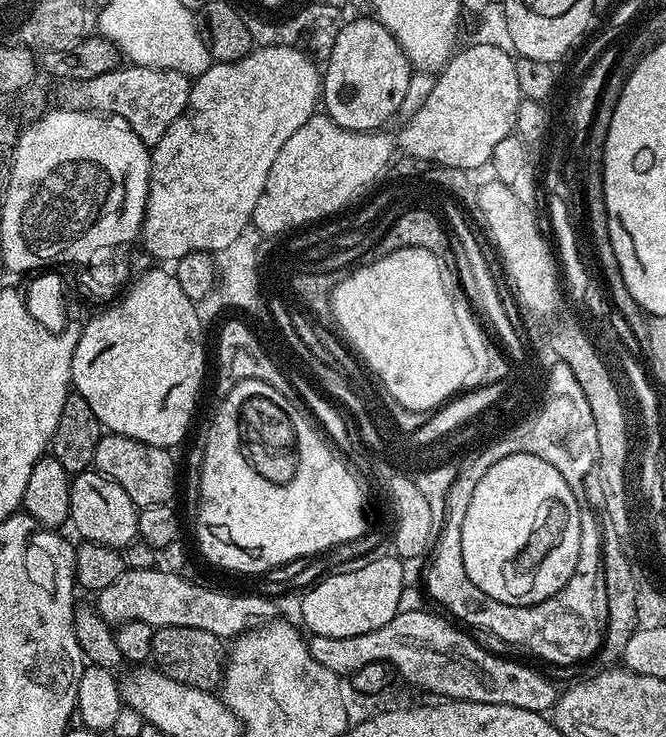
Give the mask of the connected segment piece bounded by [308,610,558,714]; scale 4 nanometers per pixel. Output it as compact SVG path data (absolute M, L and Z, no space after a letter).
M401 610L386 622L386 626L378 626L378 630L370 630L370 634L354 634L354 638L312 636L308 640L308 649L326 670L334 670L341 678L350 678L370 662L382 662L393 669L399 679L401 676L406 683L424 692L433 692L436 698L518 706L518 710L541 714L555 709L558 692L550 677L543 676L528 664L487 652L467 636L467 631L440 616L432 612Z

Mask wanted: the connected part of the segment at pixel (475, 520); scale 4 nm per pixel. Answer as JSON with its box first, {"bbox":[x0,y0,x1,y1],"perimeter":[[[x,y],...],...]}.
{"bbox":[462,453,581,608],"perimeter":[[[514,453],[509,457],[502,458],[501,461],[494,462],[490,470],[482,477],[482,482],[478,482],[474,495],[470,498],[470,507],[466,509],[466,518],[462,518],[462,562],[466,566],[466,574],[470,574],[470,582],[482,590],[482,594],[490,594],[490,598],[498,598],[498,602],[509,604],[510,606],[522,606],[528,608],[531,604],[542,602],[551,596],[561,595],[567,589],[568,583],[576,575],[578,562],[578,530],[580,529],[581,504],[575,500],[574,491],[571,490],[562,474],[550,466],[545,459],[536,458],[532,454]]]}

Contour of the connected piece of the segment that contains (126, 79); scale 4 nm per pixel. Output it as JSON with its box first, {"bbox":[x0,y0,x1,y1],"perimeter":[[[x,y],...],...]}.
{"bbox":[79,66,192,146],"perimeter":[[[117,66],[112,72],[83,81],[79,88],[79,103],[85,109],[121,116],[144,144],[155,146],[162,134],[166,134],[173,122],[188,109],[192,80],[167,66]]]}

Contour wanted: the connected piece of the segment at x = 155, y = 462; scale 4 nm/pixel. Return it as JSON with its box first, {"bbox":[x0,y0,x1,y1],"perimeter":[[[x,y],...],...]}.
{"bbox":[92,435,176,509],"perimeter":[[[101,435],[92,459],[95,471],[109,476],[136,504],[137,509],[149,508],[155,504],[167,504],[176,492],[176,464],[172,461],[173,453],[167,448],[150,446],[134,438]]]}

